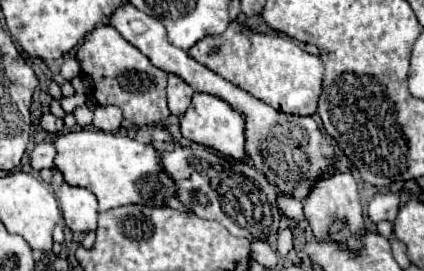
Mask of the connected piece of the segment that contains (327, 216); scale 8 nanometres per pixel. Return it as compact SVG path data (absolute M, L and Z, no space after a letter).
M335 167L327 169L315 181L315 185L311 187L307 199L303 201L303 211L305 211L305 221L311 225L313 235L317 239L327 239L329 237L327 229L333 223L333 219L337 219L337 217L345 217L349 221L349 227L351 227L353 235L363 233L363 211L361 211L361 205L359 205L357 183L355 183L351 173L343 173L343 171L335 169Z

